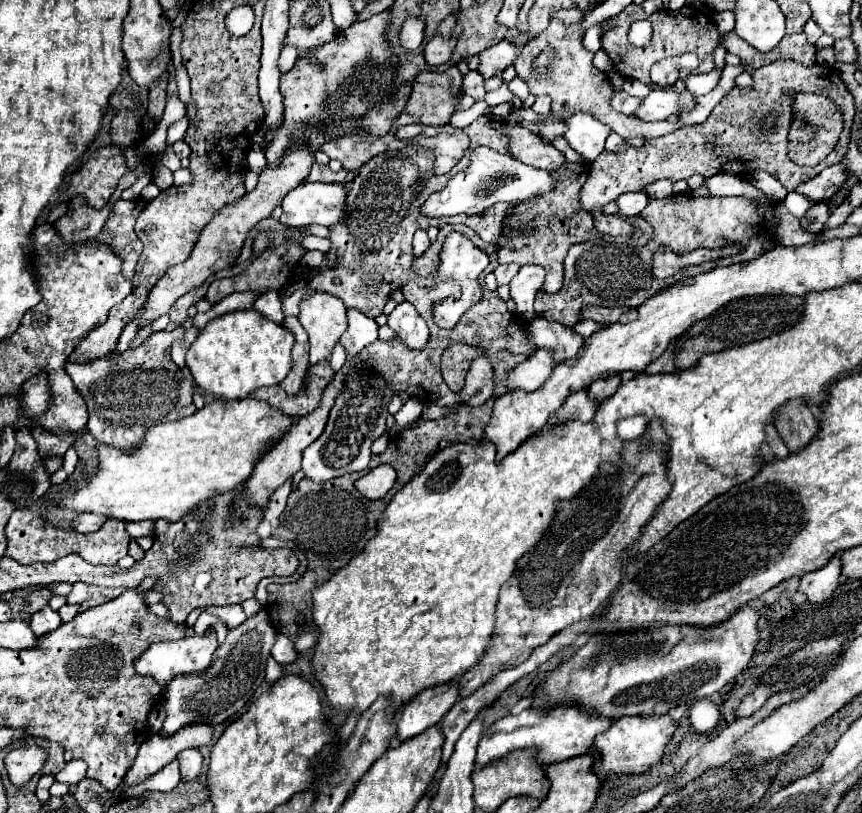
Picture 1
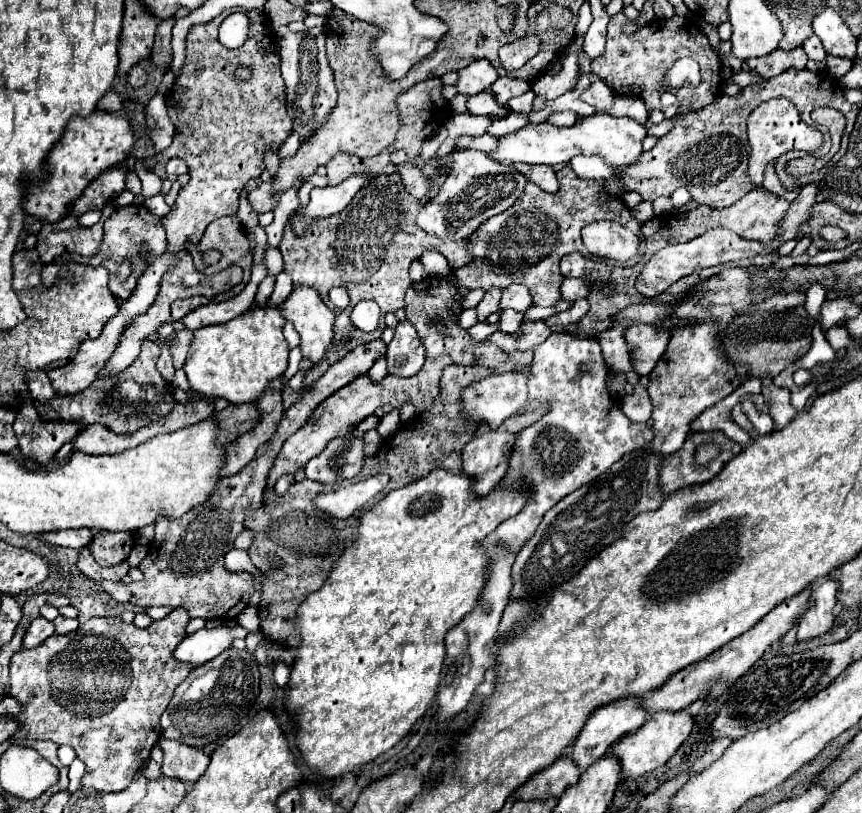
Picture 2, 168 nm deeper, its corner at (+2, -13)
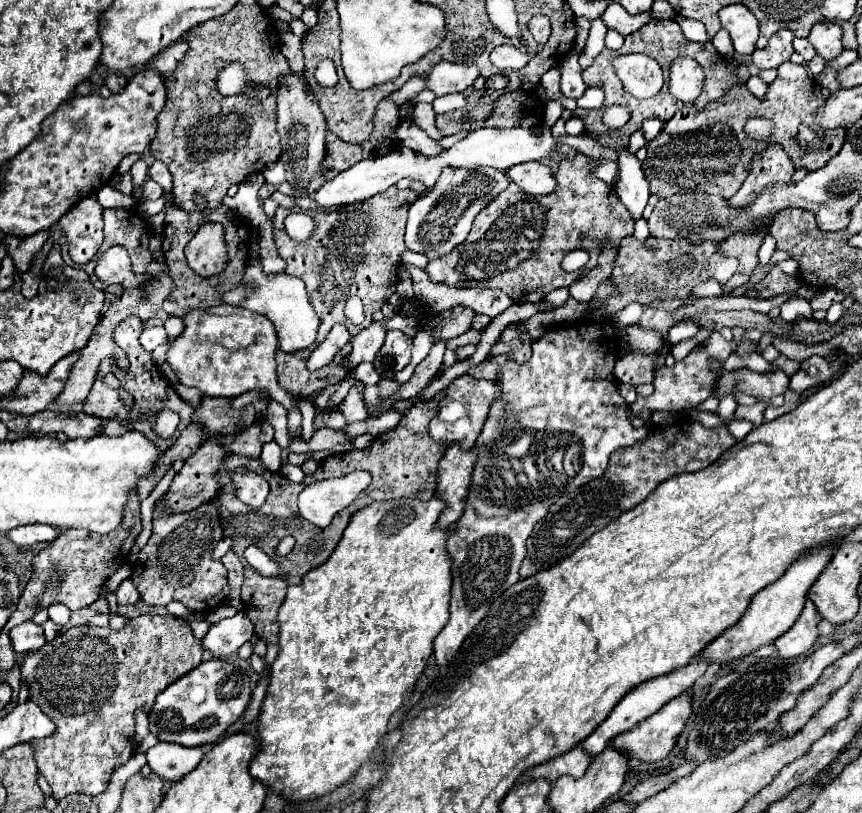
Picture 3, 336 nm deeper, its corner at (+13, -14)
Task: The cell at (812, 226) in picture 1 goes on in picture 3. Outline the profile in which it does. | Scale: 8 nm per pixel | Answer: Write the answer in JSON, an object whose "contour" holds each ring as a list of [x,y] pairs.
{"contour":[[[774,266],[758,284],[758,294],[760,298],[774,298],[778,294],[794,292],[801,286],[802,280],[799,277],[792,277]]]}

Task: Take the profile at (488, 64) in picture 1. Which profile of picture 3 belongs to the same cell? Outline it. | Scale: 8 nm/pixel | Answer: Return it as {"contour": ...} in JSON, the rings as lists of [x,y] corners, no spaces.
{"contour":[[[442,62],[432,68],[428,76],[428,86],[436,96],[468,92],[478,76],[480,76],[480,68],[476,64]]]}

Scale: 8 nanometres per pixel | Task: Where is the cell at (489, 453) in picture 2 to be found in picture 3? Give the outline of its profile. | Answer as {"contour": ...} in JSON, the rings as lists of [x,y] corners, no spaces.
{"contour":[[[450,444],[438,468],[438,496],[446,502],[446,510],[438,520],[438,528],[450,528],[464,512],[468,488],[472,482],[478,446],[464,450],[460,444]]]}

